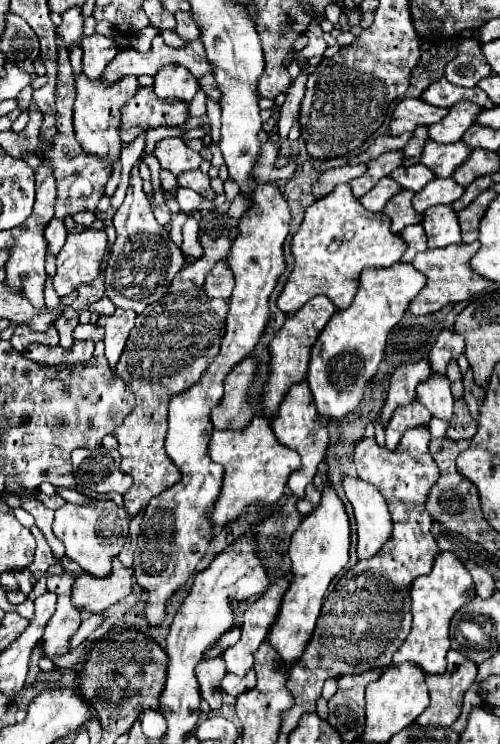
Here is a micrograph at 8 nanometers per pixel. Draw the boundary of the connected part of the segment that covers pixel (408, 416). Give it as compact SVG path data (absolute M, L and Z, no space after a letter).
M413 400L407 406L399 406L399 410L395 410L395 414L387 424L387 446L395 448L407 428L423 426L429 420L431 420L431 412L419 400Z

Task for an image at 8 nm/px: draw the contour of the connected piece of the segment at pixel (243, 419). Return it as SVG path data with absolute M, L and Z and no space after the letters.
M245 358L225 376L225 394L211 410L211 424L215 430L243 430L251 422L253 412L245 400L247 386L253 382L253 372L255 360Z

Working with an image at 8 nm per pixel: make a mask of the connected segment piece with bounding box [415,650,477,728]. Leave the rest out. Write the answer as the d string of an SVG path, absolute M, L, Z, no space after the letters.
M457 650L447 652L447 670L441 676L427 676L431 704L415 720L419 726L451 726L463 706L463 694L475 682L477 664Z

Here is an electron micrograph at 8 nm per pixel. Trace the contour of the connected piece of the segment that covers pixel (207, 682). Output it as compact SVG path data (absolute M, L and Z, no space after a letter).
M219 656L211 658L211 660L203 660L195 668L195 674L197 674L201 698L209 702L211 710L219 710L221 708L221 692L217 687L220 687L222 678L226 674L223 660Z

